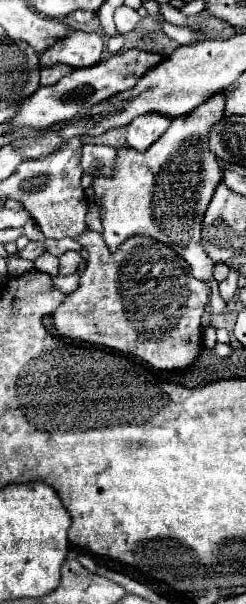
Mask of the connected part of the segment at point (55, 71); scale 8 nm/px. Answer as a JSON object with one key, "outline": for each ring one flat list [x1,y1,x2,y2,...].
{"outline":[[55,64,55,66,41,68,41,86,53,86,55,82,59,82,59,78,63,78,67,74,71,74,71,66]]}

